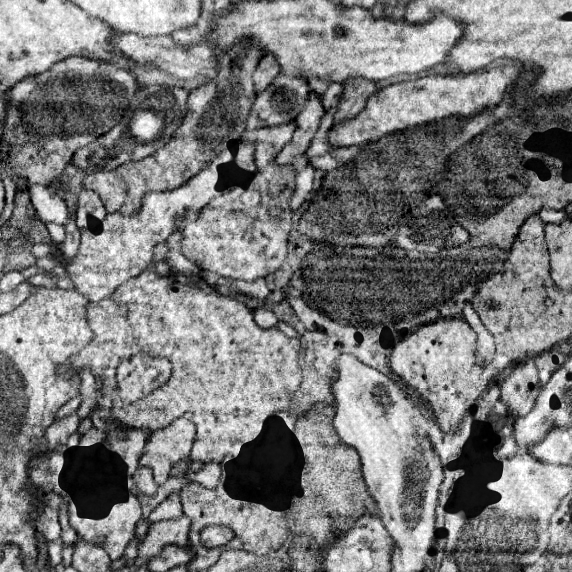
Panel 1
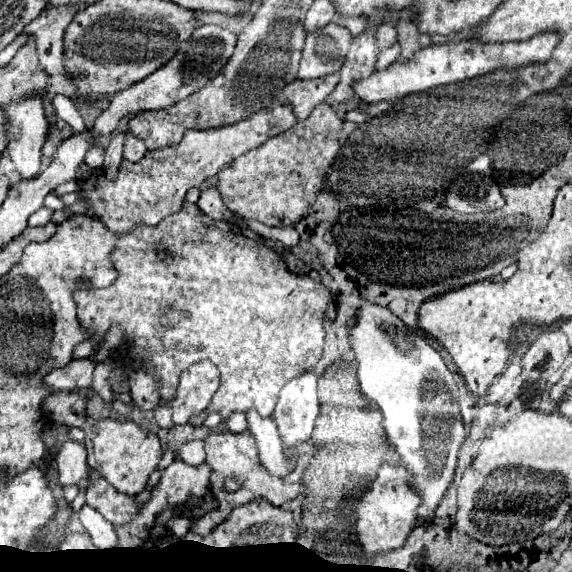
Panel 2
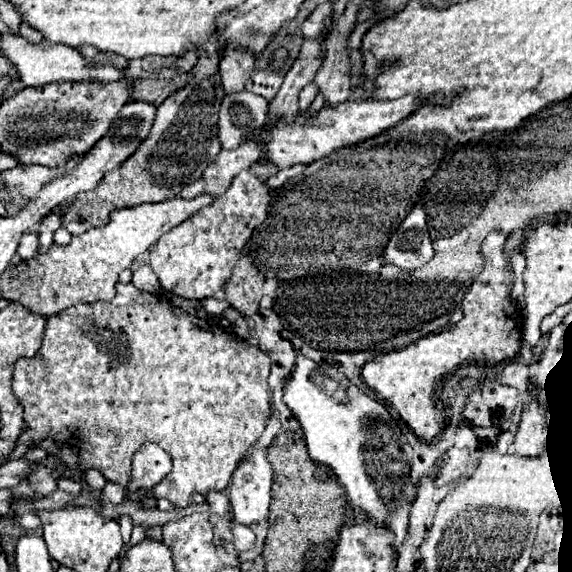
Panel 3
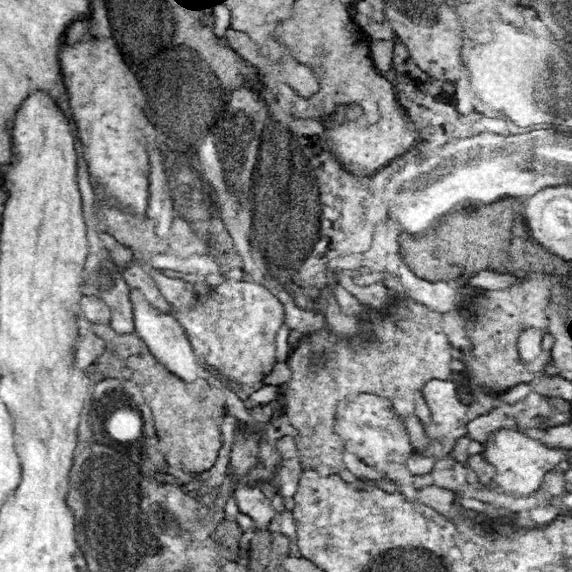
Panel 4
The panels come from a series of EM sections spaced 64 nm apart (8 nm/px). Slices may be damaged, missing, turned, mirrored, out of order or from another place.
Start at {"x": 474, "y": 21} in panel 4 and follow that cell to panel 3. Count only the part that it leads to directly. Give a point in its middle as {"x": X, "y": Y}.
{"x": 533, "y": 435}

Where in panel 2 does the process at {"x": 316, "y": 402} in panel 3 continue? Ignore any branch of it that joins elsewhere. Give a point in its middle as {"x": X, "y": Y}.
{"x": 408, "y": 380}

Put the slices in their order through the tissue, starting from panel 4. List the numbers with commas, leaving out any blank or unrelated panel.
4, 1, 2, 3

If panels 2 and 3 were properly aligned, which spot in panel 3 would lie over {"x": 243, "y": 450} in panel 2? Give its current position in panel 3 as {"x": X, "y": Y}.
{"x": 200, "y": 525}

